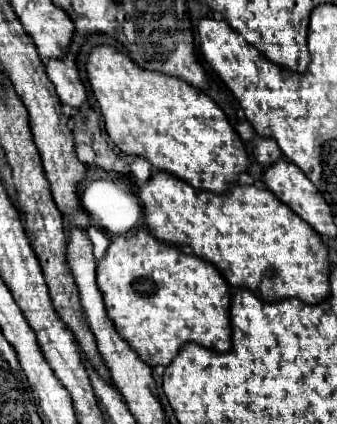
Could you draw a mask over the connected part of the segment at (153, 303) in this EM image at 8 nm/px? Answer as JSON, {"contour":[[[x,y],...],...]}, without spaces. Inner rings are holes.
{"contour":[[[138,230],[136,234],[132,236],[118,236],[112,240],[108,252],[106,252],[106,258],[102,262],[98,262],[98,270],[96,270],[96,278],[98,278],[98,288],[104,296],[104,306],[106,306],[106,312],[108,312],[108,318],[114,322],[114,328],[116,332],[120,334],[122,340],[128,342],[128,346],[148,364],[148,366],[168,366],[174,356],[190,342],[194,344],[200,344],[212,352],[228,352],[232,348],[232,324],[230,324],[230,298],[232,298],[232,292],[230,292],[230,286],[228,282],[222,278],[222,274],[216,270],[214,264],[198,258],[198,256],[190,256],[190,254],[184,254],[180,248],[176,246],[170,246],[166,242],[158,242],[148,230]]]}

